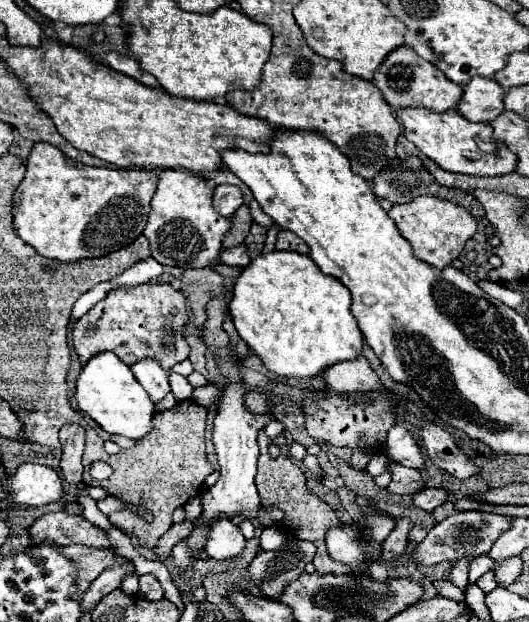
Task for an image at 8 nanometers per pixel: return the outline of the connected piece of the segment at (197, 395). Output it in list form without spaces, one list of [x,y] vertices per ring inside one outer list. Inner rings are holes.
[[[206,384],[206,386],[200,386],[200,388],[194,388],[192,392],[192,400],[204,408],[208,406],[216,405],[220,403],[222,397],[222,390],[218,389],[212,384]]]

